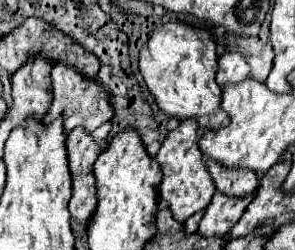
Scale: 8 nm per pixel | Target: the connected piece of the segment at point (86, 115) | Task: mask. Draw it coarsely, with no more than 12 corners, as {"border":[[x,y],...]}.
{"border":[[54,64],[44,122],[92,132],[114,116],[110,94],[74,66]]}

